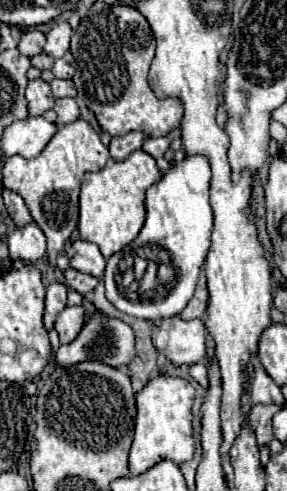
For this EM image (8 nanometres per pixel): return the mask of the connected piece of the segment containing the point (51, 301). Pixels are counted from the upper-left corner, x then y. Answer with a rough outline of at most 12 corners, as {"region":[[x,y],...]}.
{"region":[[61,282],[47,286],[45,328],[53,328],[57,314],[67,304],[67,286]]}

